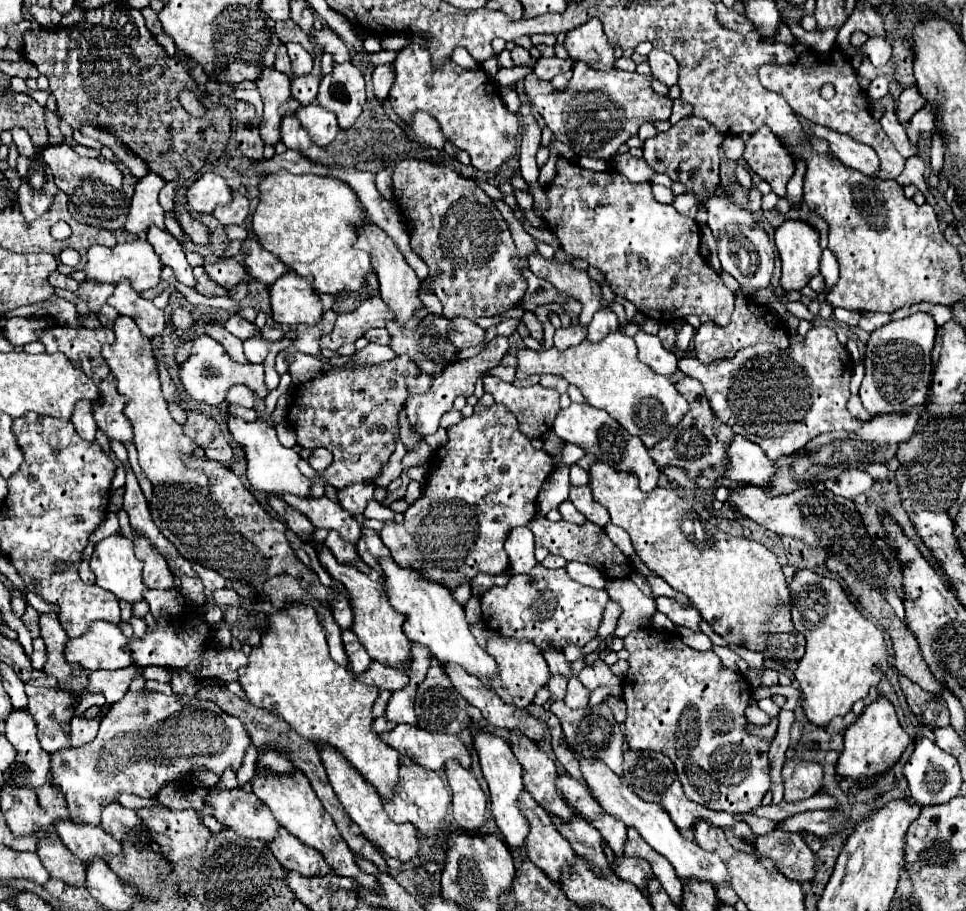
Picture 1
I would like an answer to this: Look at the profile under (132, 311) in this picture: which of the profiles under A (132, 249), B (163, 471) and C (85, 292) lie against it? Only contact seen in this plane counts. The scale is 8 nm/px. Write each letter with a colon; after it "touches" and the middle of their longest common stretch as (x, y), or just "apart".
A: touches (129, 283)
B: touches (136, 326)
C: touches (112, 294)

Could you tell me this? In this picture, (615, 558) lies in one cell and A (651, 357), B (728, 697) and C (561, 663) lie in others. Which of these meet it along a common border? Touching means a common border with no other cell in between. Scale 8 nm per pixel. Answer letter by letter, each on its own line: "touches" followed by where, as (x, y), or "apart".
A: apart
B: apart
C: apart

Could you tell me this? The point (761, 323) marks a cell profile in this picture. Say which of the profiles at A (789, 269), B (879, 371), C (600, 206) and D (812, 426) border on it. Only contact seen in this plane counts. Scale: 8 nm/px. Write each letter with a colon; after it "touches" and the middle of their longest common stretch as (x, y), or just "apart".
A: apart
B: apart
C: touches (730, 317)
D: touches (739, 350)

